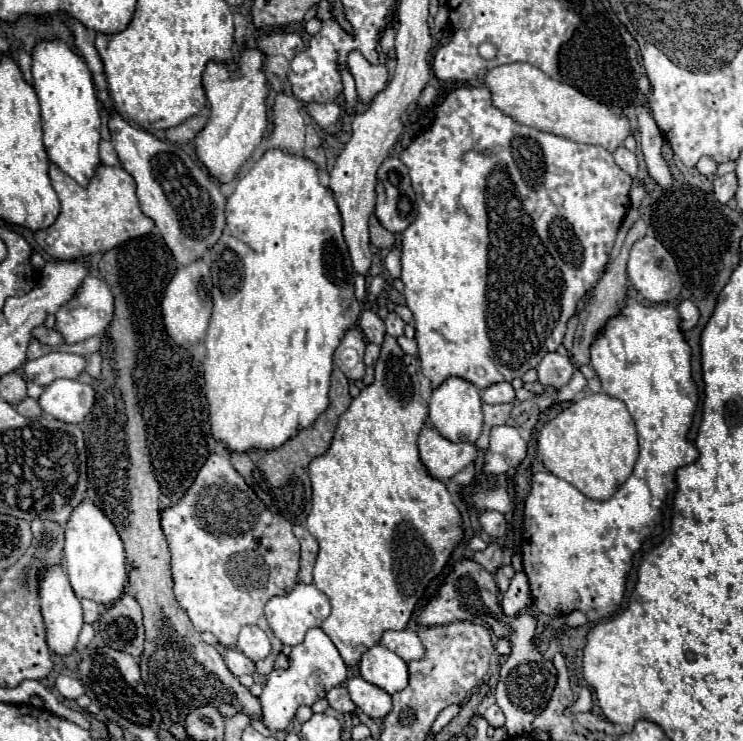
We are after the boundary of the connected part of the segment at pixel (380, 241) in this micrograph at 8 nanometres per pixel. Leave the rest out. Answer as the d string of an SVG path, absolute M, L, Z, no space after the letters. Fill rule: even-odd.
M375 216L369 218L369 232L371 232L371 244L377 248L393 248L395 236L387 230L383 230L383 226L379 226L379 220Z

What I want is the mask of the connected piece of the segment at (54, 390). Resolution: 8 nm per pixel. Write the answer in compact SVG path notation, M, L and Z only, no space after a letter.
M63 378L45 386L45 392L39 396L37 402L45 414L61 422L79 424L91 412L95 390L89 384Z

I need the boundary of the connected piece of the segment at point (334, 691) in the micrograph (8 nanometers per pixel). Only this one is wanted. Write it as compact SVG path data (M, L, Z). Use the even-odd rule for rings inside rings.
M335 686L335 688L331 688L325 698L329 700L329 706L335 708L337 712L355 712L355 704L351 702L345 686Z

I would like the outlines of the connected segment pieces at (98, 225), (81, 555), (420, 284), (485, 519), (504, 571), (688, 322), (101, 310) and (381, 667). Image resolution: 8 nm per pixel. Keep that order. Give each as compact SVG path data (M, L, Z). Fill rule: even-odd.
M53 162L49 164L49 178L53 180L53 188L61 202L61 212L57 220L45 228L33 232L37 244L53 258L53 260L81 260L91 254L107 252L121 242L131 238L149 234L153 230L153 220L145 216L139 208L135 180L129 172L121 166L105 166L99 164L95 168L95 176L89 180L87 186L77 184L71 176L67 176L59 166Z
M85 498L69 516L65 524L65 548L63 568L69 574L71 586L79 598L91 598L99 604L111 604L121 598L127 584L125 570L125 548L115 524L105 512Z
M463 86L463 88L453 90L437 108L431 128L423 136L417 136L411 142L411 146L401 152L399 158L409 168L411 186L417 194L417 204L419 204L417 220L403 232L401 280L405 284L403 294L405 294L407 306L415 318L415 340L419 344L419 362L421 362L423 376L431 380L431 388L437 388L447 378L457 376L475 384L479 390L499 380L511 382L513 378L521 378L527 370L537 368L543 354L555 352L559 348L565 336L567 320L573 316L577 302L603 276L603 266L609 260L617 230L629 210L631 176L615 164L613 154L605 150L603 146L577 144L573 140L517 124L515 120L505 116L501 110L491 106L491 92L485 86L481 88Z
M487 510L487 512L481 514L479 522L481 522L483 530L485 530L491 538L499 538L499 536L505 534L505 526L507 526L507 522L505 522L503 514L499 514L499 512L491 512L491 510Z
M511 564L501 566L501 568L497 570L495 580L497 580L497 586L499 586L499 590L501 590L501 592L505 592L505 590L509 588L509 582L511 582L513 574L515 574L515 570L513 570L513 566L511 566Z
M683 300L679 306L679 318L681 318L681 330L691 330L699 320L699 310L695 304L689 304L689 300Z
M85 276L77 294L57 310L55 318L57 318L55 328L63 334L67 344L75 344L75 342L87 340L91 336L99 336L107 330L107 326L113 318L113 294L101 278Z
M379 644L369 648L361 656L359 672L361 672L361 678L383 688L389 694L403 690L409 682L407 664L395 652L387 650L385 646L379 646Z

